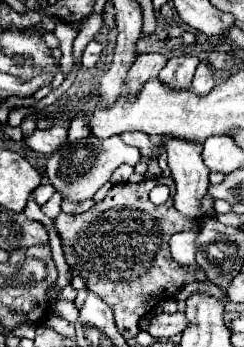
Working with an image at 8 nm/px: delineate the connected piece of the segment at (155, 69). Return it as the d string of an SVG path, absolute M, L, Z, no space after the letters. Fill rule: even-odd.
M142 53L142 55L138 55L134 65L128 71L128 77L126 77L130 93L134 95L134 91L144 81L148 81L148 77L158 77L158 73L166 65L166 61L168 61L168 57L162 55L162 53Z

